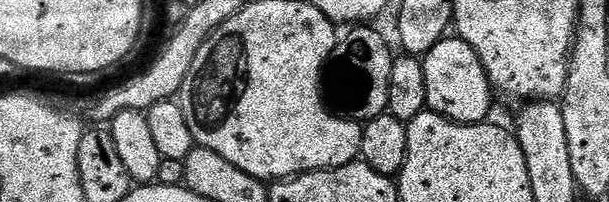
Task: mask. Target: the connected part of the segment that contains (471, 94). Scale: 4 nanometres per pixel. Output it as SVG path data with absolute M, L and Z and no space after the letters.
M444 36L421 58L425 68L427 109L454 122L473 124L488 121L493 87L477 52L458 36Z

